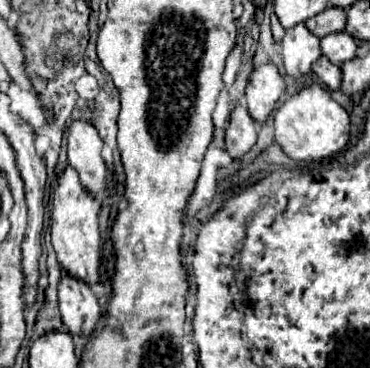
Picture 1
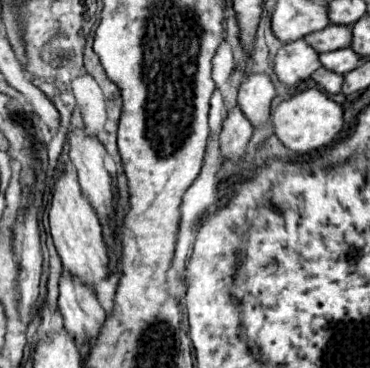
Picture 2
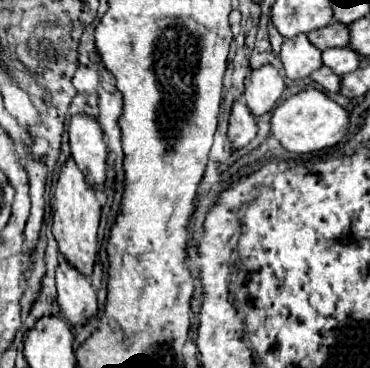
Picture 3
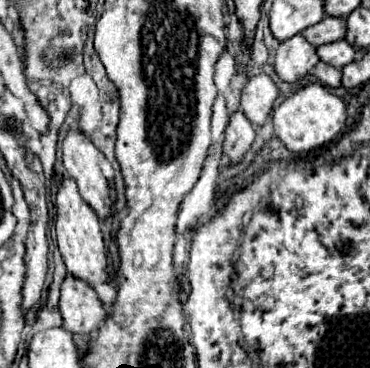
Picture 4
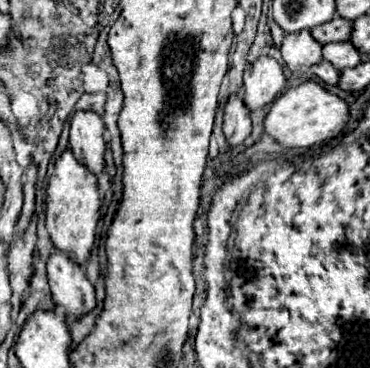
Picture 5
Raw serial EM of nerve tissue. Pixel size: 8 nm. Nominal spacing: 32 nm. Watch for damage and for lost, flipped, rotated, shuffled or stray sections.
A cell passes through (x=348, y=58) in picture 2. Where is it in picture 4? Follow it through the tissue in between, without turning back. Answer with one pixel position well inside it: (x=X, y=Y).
(x=339, y=54)

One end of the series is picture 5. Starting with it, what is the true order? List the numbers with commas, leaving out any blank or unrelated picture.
5, 3, 1, 4, 2

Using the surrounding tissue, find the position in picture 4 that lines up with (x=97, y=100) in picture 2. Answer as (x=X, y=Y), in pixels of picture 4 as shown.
(x=94, y=102)

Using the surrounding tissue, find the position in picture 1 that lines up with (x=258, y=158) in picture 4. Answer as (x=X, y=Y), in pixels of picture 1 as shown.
(x=260, y=164)

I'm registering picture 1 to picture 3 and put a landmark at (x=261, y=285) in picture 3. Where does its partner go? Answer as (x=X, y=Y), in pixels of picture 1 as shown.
(x=261, y=289)

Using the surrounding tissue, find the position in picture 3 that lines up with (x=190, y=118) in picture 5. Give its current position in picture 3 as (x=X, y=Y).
(x=193, y=115)

